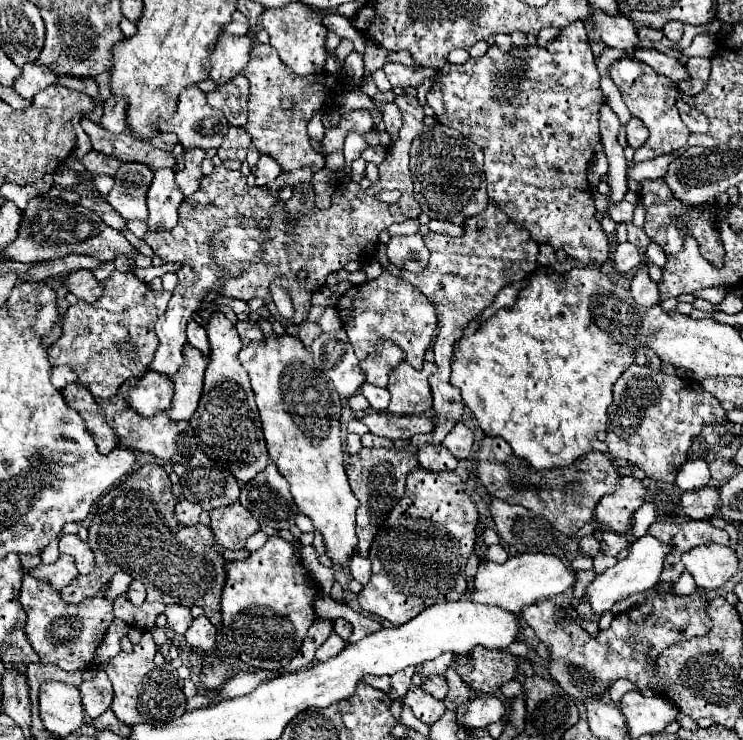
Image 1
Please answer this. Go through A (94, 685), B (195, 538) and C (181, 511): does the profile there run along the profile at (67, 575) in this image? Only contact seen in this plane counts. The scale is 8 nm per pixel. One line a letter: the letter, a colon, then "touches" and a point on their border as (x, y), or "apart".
A: apart
B: touches (68, 584)
C: apart

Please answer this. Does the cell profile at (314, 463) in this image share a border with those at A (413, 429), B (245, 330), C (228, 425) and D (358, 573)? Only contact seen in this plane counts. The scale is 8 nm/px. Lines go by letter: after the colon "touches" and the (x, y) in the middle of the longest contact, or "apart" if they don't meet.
A: apart
B: touches (256, 342)
C: touches (255, 403)
D: touches (351, 557)

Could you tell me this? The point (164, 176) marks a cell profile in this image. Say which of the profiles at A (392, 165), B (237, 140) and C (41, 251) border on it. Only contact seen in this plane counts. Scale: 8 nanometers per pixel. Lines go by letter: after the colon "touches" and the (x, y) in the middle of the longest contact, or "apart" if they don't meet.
A: touches (177, 220)
B: apart
C: apart

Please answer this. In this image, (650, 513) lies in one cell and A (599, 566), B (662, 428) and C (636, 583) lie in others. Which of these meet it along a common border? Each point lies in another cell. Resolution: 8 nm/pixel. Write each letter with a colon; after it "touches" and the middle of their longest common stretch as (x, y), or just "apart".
A: apart
B: apart
C: touches (640, 536)

